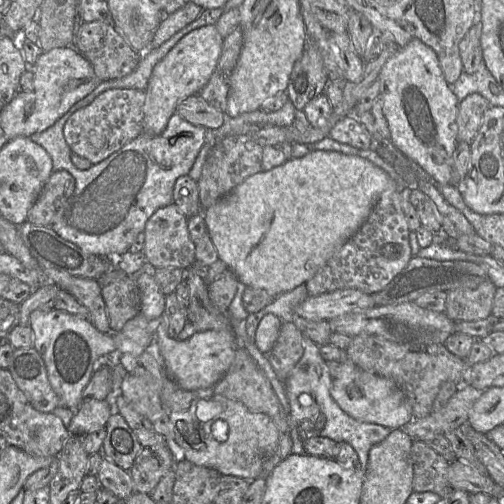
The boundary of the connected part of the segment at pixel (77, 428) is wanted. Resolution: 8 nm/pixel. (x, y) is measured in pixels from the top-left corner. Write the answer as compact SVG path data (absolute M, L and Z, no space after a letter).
M91 401L74 410L74 417L68 427L70 435L87 435L105 428L112 415L107 401Z

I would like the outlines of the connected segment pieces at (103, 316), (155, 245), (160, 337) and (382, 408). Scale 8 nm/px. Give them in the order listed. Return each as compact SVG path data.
M43 268L43 270L48 284L67 291L89 309L91 323L99 332L103 334L112 332L99 280L74 277L51 268Z
M175 203L159 208L145 225L143 252L154 268L180 268L188 270L196 265L195 244L192 241L186 217Z
M164 313L152 322L155 323L155 338L166 373L181 389L196 391L212 388L230 369L236 355L236 337L233 329L196 332L190 338L179 341L168 335L168 321Z
M346 351L341 360L341 372L337 378L333 379L331 386L331 396L340 408L354 419L378 424L389 429L402 429L413 420L412 411L407 398L399 386L391 379L368 373L356 366L346 356Z

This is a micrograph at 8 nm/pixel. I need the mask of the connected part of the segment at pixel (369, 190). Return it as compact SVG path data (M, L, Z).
M311 150L304 157L291 158L268 171L261 171L249 176L207 209L204 212L204 218L209 236L217 249L219 259L236 275L239 282L247 287L266 290L273 297L277 297L293 290L297 286L306 284L306 282L326 264L334 253L360 229L369 217L382 193L395 190L399 190L399 184L392 179L387 172L365 158L336 151Z

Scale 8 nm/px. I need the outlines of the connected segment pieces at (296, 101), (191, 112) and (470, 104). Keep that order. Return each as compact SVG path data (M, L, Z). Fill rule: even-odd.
M306 41L290 74L286 89L288 99L296 110L303 110L311 100L324 93L328 82L329 77L318 48L312 42Z
M198 94L189 96L180 102L176 113L196 126L206 129L217 129L222 126L225 113L207 103Z
M478 93L469 94L459 103L457 144L458 141L471 144L481 126L483 114L489 107L487 99Z

